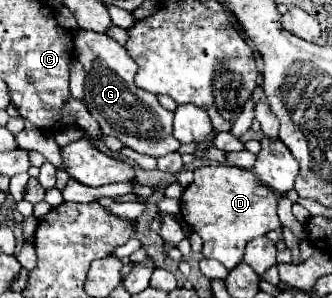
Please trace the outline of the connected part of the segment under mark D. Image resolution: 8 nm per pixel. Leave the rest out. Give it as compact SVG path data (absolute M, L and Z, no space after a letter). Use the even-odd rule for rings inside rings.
M208 165L194 171L194 181L186 187L182 199L182 217L202 241L202 255L220 261L226 269L234 269L244 255L250 239L266 235L268 231L282 229L276 213L276 195L248 169L232 165Z

